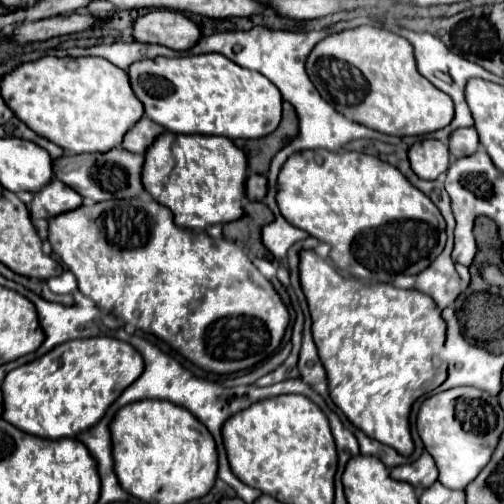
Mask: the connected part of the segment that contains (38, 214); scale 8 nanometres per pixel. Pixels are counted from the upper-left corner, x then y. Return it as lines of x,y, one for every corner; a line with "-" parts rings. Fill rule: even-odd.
54,179
42,191
38,191
30,203
30,213
34,219
50,219
62,215
66,211
78,209
82,205
82,197
74,193
66,183

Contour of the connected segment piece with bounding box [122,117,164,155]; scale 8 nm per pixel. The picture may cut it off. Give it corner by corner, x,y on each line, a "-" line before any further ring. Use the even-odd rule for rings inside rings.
142,117
142,119
138,121
138,125
134,125
134,127
130,129
130,133
126,133
122,147
128,149
128,151
132,151
132,153
144,155
146,149
154,143
154,139
156,139
158,135
162,135
162,133
164,133
162,125
150,121
150,117

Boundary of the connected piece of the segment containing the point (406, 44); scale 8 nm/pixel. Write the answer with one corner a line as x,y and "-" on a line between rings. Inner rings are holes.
360,25
328,35
312,49
306,71
334,109
386,135
428,135
454,119
452,99
418,73
410,41
388,29

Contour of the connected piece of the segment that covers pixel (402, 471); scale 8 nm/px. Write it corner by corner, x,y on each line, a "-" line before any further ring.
422,453
422,457
410,465
400,465
390,469
390,475
398,481
406,481
410,483
418,493
422,493
424,489
428,489
430,485
434,485
438,481
438,469
434,465
434,457
430,457
430,453

